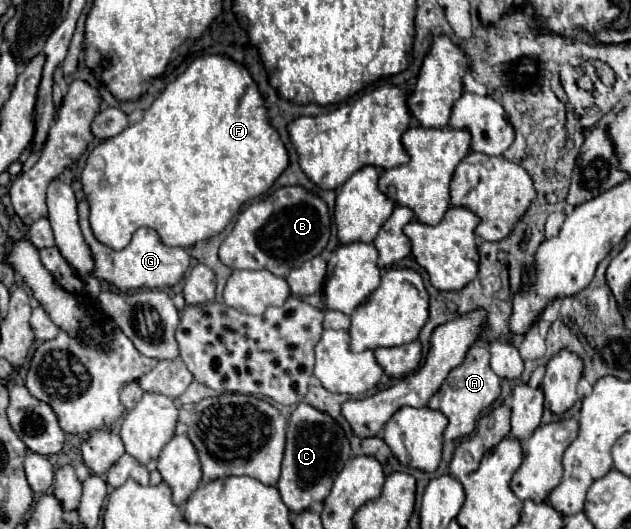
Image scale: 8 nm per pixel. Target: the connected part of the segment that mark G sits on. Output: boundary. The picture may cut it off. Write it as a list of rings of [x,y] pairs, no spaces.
[[[87,200],[79,202],[79,226],[81,226],[81,232],[83,232],[83,238],[85,238],[87,246],[91,248],[93,260],[95,260],[95,270],[91,274],[99,280],[105,280],[105,282],[113,284],[121,292],[129,292],[129,290],[137,290],[137,288],[159,288],[161,290],[161,288],[175,286],[183,278],[183,274],[187,272],[187,268],[191,264],[191,256],[183,248],[165,246],[159,240],[157,232],[153,232],[151,228],[139,228],[133,234],[133,240],[129,242],[129,246],[123,248],[121,252],[115,252],[115,250],[107,248],[91,232]]]

